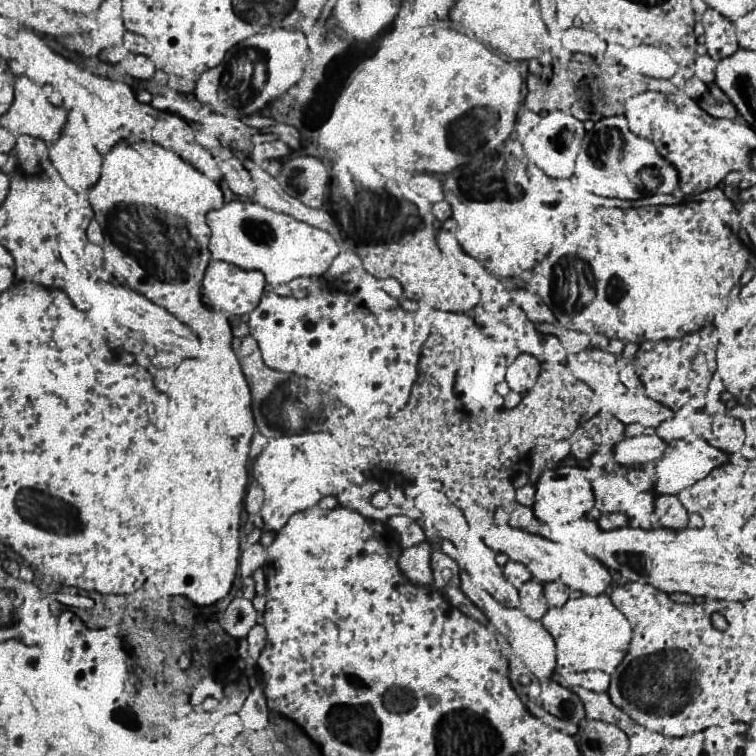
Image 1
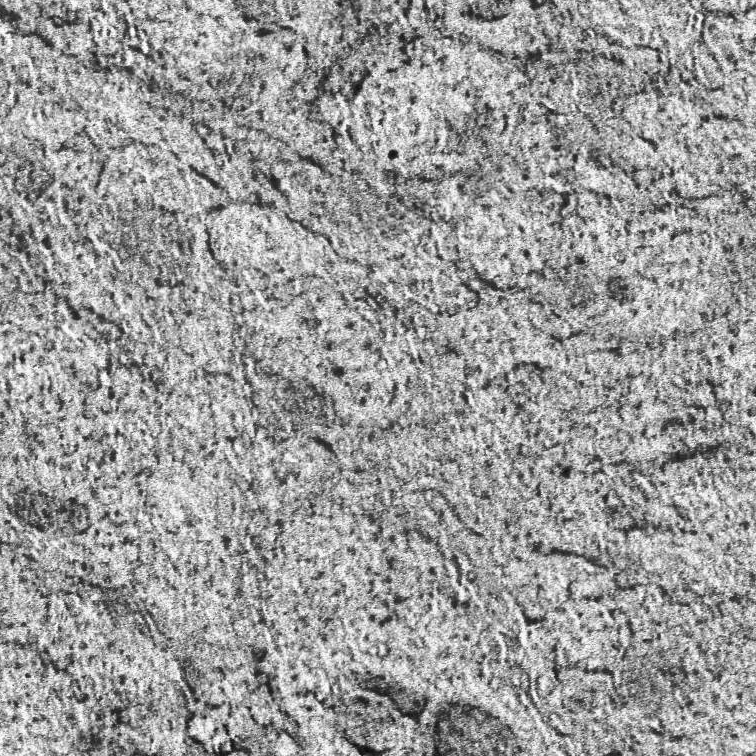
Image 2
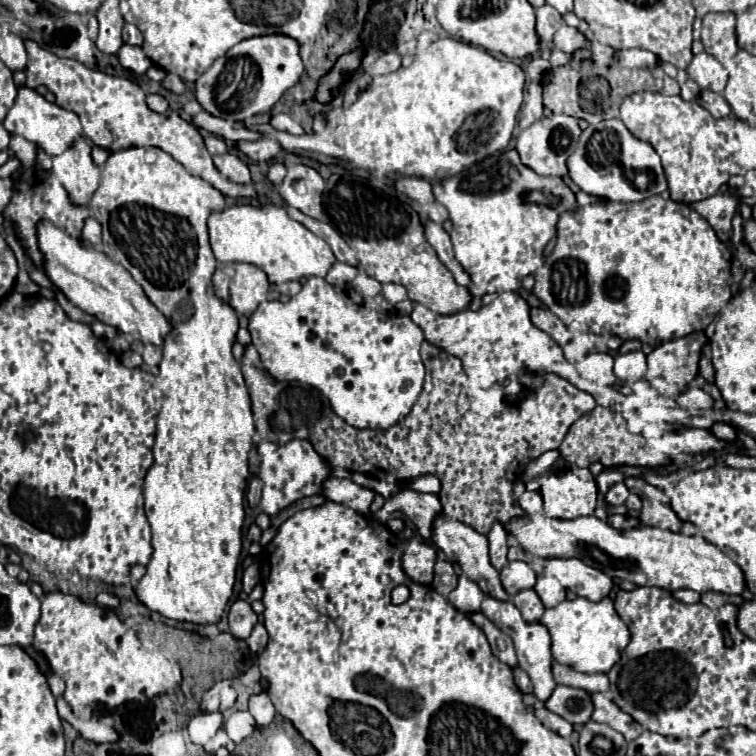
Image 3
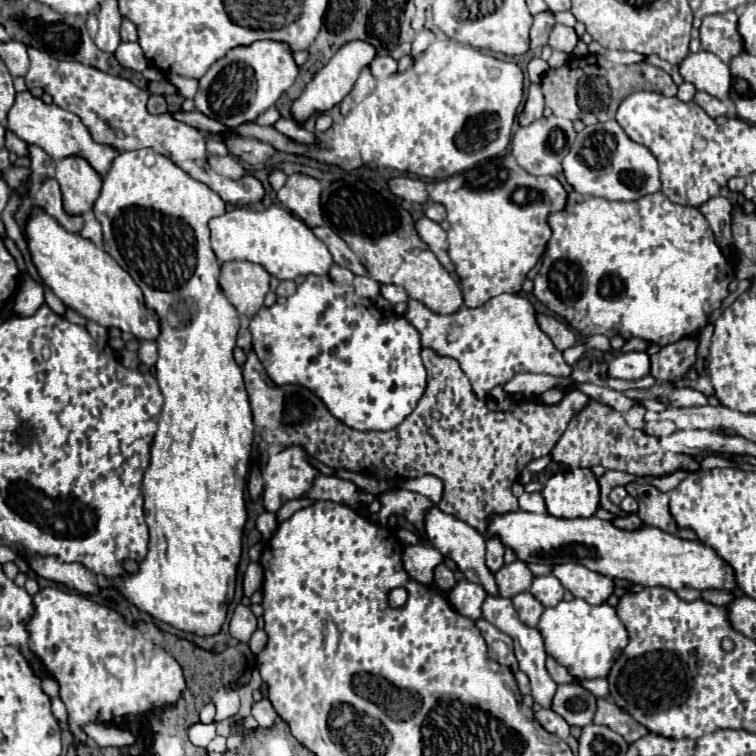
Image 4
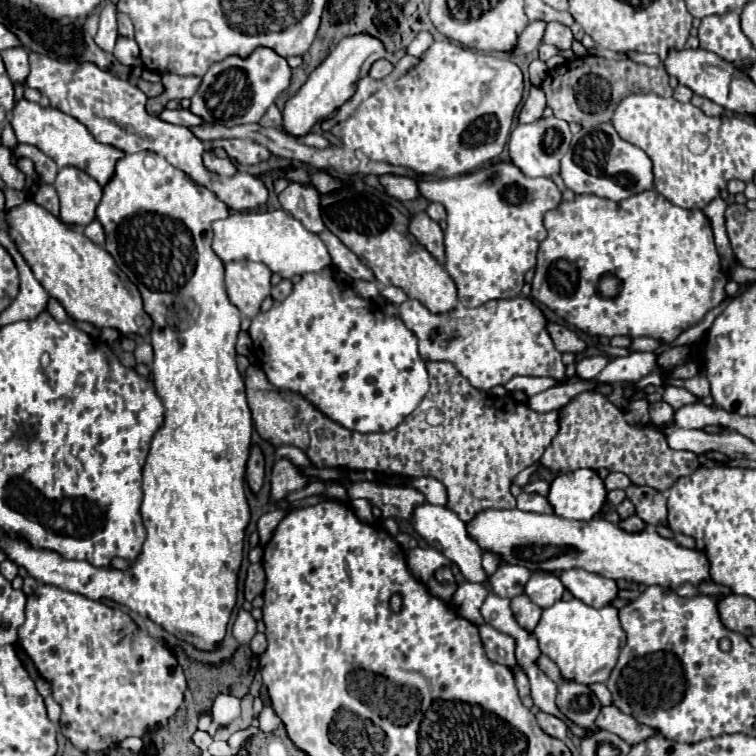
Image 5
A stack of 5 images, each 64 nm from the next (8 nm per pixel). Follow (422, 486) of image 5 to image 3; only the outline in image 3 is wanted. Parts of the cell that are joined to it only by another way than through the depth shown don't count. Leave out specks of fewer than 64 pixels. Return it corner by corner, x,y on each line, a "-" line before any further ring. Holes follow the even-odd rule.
424,474
416,480
412,480
408,486
412,490
418,490
418,492
438,492
440,490
440,480
434,474

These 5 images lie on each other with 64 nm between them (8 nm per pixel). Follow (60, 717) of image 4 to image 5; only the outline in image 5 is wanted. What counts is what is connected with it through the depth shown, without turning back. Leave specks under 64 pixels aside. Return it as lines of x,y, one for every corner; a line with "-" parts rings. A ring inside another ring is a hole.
48,696
44,699
46,704
47,714
50,720
54,723
58,723
61,715
61,706
54,700
52,696

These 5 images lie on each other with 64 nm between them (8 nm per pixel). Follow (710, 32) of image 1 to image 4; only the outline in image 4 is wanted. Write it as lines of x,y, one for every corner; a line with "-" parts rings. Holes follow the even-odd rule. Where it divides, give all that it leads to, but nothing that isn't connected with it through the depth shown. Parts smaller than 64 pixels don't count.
736,12
706,16
700,26
702,48
706,52
716,54
722,62
730,62
730,58
742,52
742,38
736,30
736,24
738,24

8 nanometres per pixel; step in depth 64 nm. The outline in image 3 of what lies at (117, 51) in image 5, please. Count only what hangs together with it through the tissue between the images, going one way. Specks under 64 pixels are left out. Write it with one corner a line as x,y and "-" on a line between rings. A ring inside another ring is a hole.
124,44
118,52
118,58
120,58
120,64
136,74
146,74
148,68
152,66
152,60
144,54
142,48
136,48
136,46
128,46

